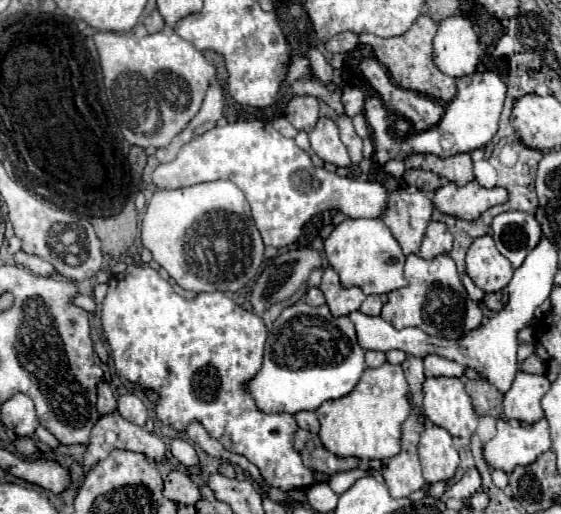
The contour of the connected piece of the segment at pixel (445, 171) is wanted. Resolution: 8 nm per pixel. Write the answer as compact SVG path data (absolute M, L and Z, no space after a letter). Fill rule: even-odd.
M411 154L409 158L405 158L405 166L431 170L431 172L439 174L441 178L455 182L459 186L475 180L471 154L457 154L451 158L439 158L433 154Z

